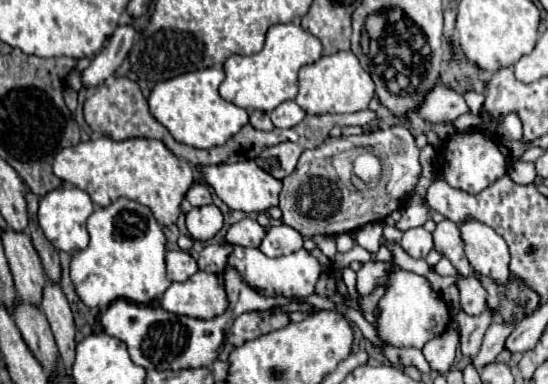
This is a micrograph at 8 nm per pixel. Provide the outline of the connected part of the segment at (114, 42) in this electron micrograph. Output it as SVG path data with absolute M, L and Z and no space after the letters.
M117 25L109 43L95 55L91 65L83 71L83 85L95 87L105 83L125 61L135 37L133 25Z

